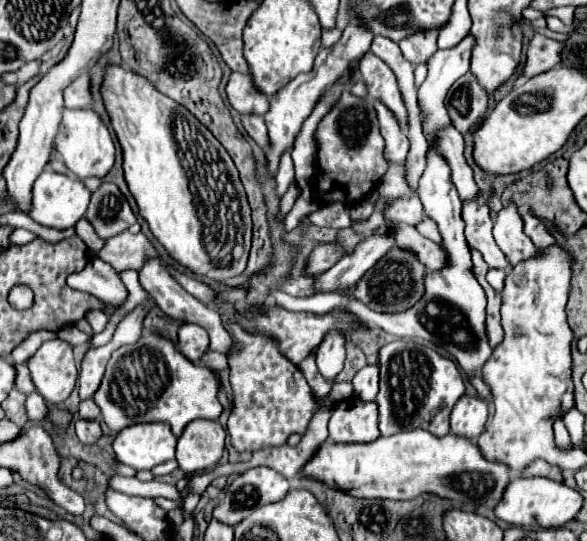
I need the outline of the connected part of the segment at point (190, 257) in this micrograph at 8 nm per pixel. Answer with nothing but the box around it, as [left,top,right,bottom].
[101,67,253,283]

